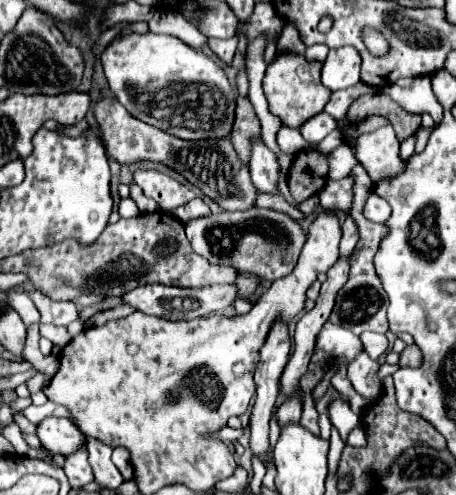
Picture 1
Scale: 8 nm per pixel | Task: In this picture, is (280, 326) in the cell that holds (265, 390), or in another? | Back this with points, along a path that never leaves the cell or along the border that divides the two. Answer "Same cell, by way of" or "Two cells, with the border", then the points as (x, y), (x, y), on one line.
Same cell, by way of (273, 350)

